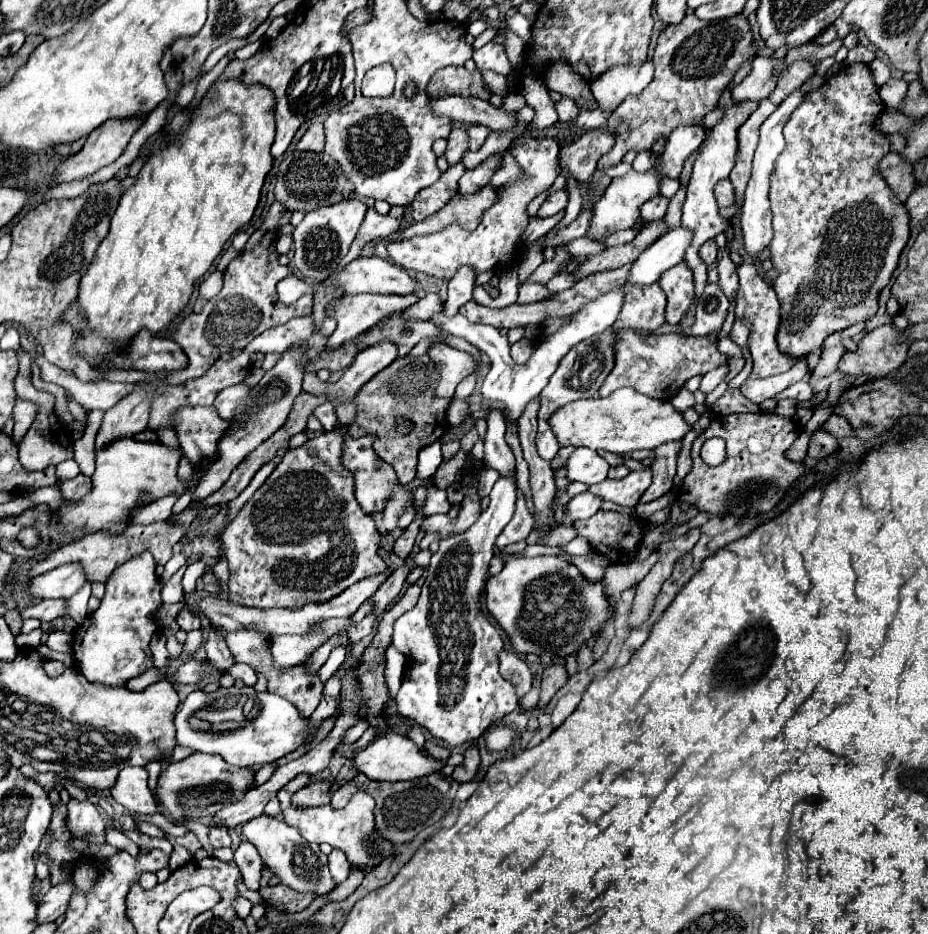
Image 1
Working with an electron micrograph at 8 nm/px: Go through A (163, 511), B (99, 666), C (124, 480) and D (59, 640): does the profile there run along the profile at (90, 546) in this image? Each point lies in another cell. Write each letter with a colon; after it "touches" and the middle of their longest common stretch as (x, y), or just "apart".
A: touches (149, 524)
B: touches (130, 558)
C: touches (107, 532)
D: apart

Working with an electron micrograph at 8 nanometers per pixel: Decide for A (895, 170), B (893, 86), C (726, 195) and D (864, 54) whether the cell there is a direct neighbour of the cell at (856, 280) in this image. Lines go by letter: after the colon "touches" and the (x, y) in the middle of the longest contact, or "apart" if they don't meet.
A: touches (884, 180)
B: touches (880, 98)
C: apart
D: touches (856, 62)

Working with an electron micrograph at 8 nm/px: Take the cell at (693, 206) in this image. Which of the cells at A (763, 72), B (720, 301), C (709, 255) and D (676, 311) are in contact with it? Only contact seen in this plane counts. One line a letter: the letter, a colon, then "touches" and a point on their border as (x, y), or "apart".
A: touches (746, 100)
B: touches (695, 308)
C: touches (699, 253)
D: touches (694, 290)

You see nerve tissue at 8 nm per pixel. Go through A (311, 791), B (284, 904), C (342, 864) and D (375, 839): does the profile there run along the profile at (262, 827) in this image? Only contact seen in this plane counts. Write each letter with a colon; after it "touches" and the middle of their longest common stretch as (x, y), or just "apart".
A: apart
B: touches (296, 890)
C: touches (330, 872)
D: touches (299, 833)

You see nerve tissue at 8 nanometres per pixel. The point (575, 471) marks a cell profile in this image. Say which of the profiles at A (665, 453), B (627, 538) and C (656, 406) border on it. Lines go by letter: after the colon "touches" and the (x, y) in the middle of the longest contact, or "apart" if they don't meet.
A: apart
B: apart
C: touches (588, 448)

